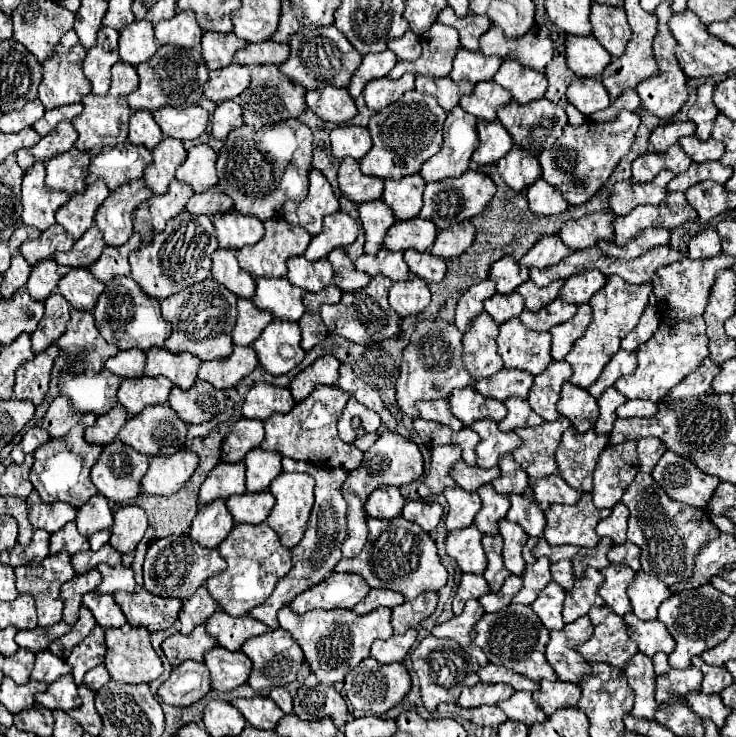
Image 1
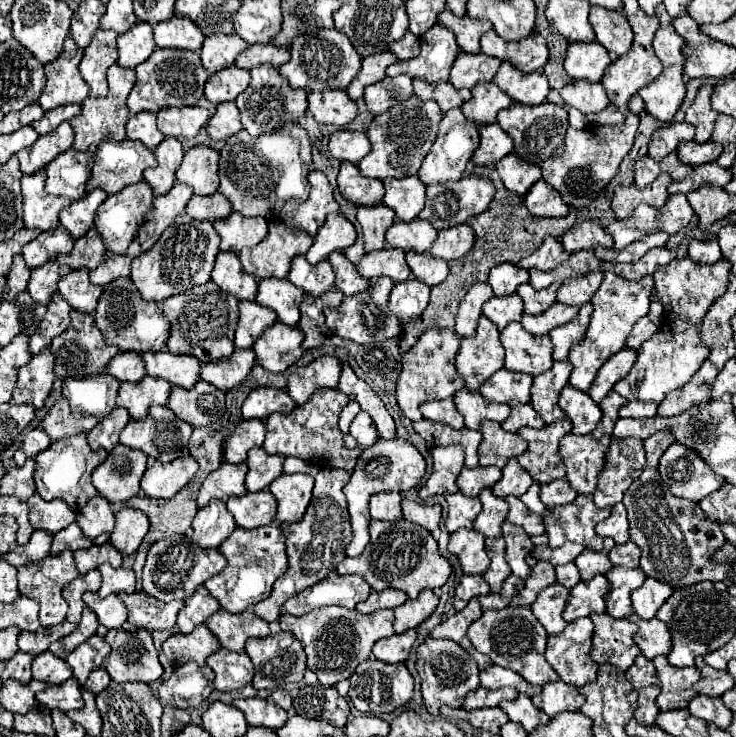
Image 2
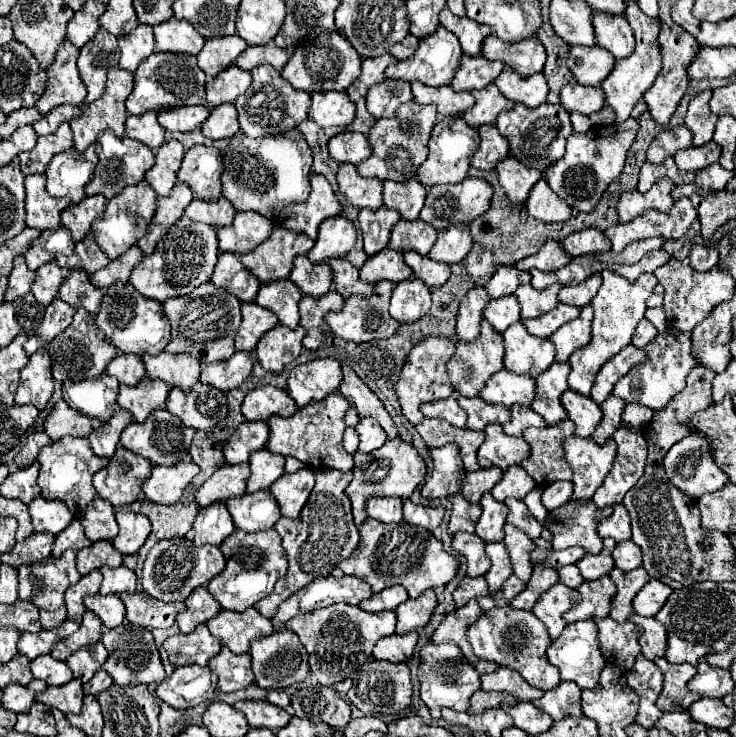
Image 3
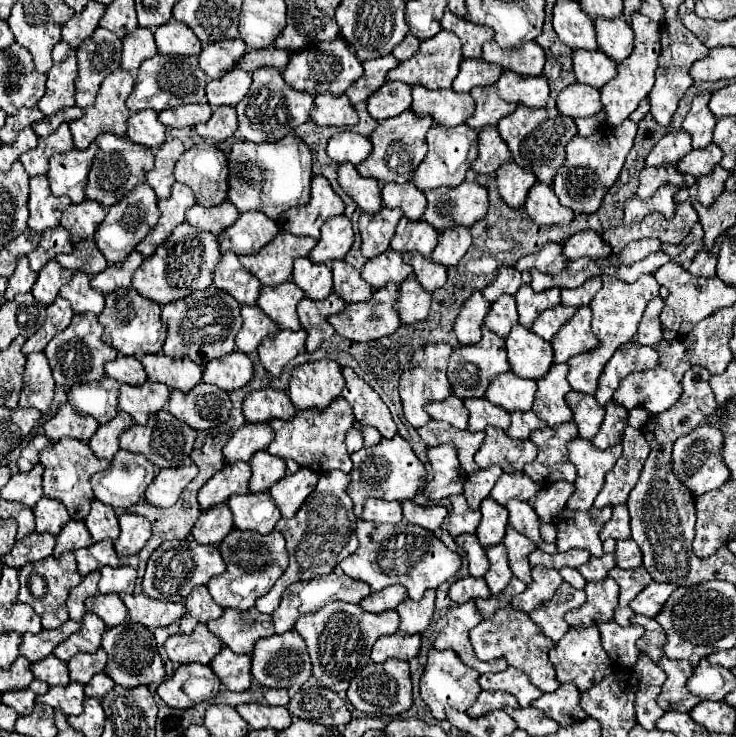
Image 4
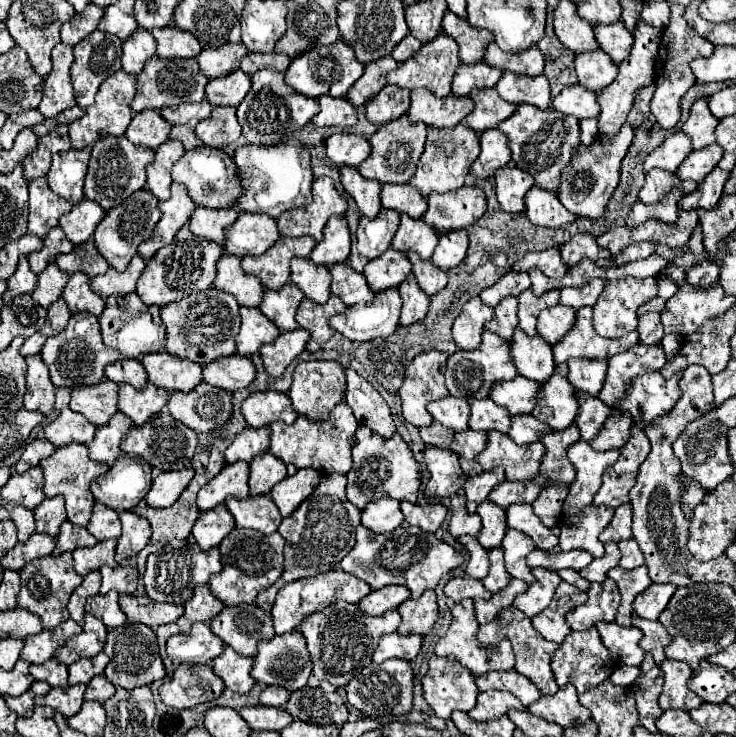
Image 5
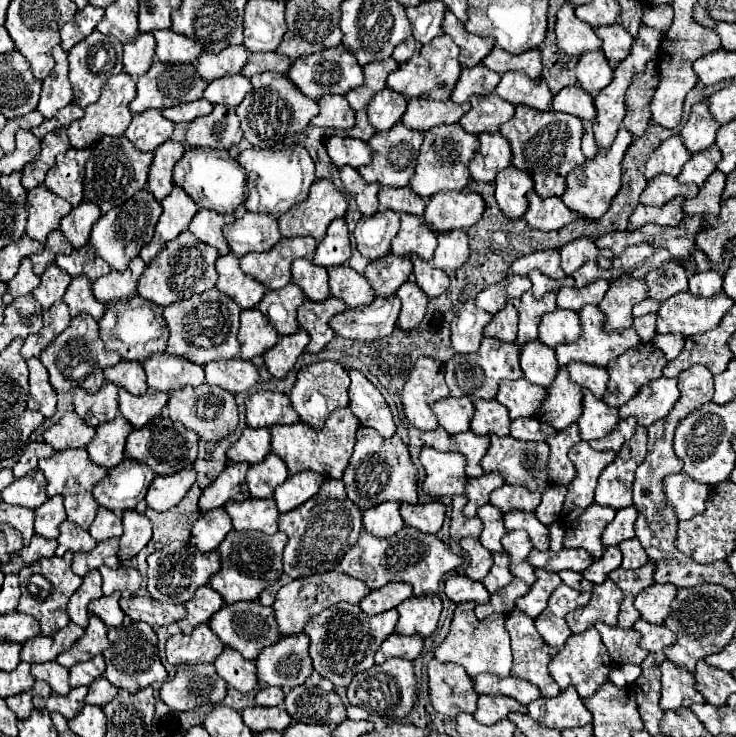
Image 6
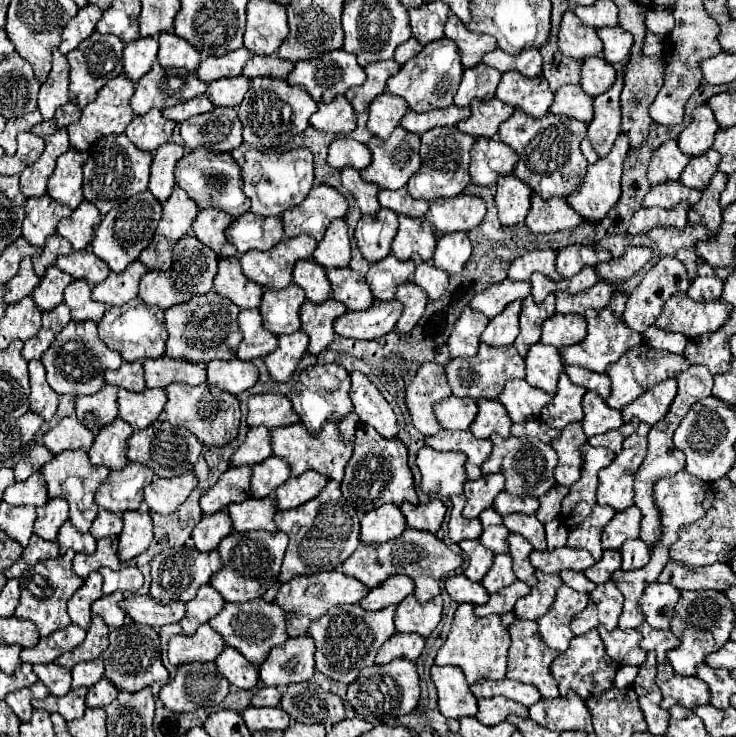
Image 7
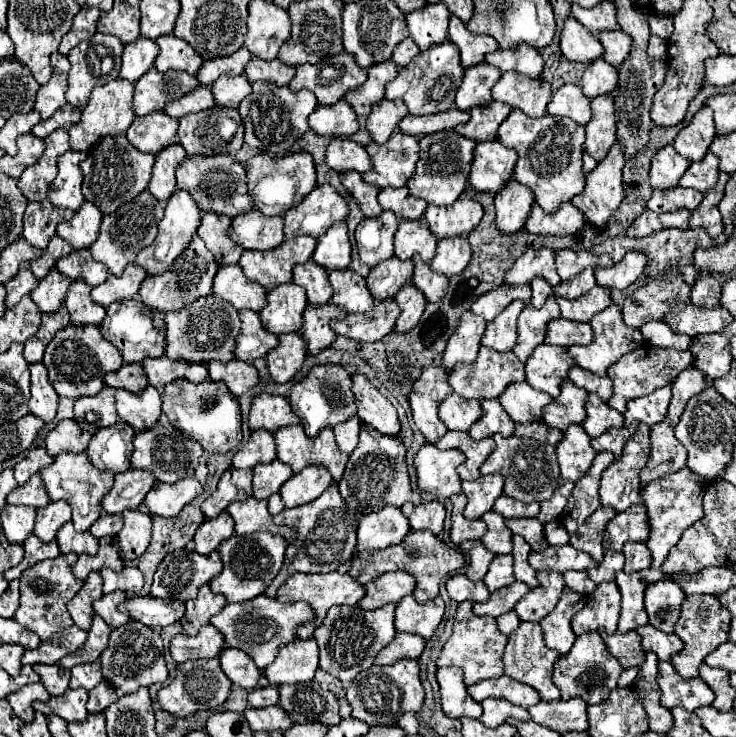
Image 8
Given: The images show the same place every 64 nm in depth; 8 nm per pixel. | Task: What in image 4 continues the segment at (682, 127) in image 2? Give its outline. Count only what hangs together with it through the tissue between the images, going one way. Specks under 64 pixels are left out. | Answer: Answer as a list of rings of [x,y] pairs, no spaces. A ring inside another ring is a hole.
[[[678,130],[672,134],[666,134],[648,154],[646,166],[676,166],[682,156],[686,156],[692,150],[692,138],[688,132]]]

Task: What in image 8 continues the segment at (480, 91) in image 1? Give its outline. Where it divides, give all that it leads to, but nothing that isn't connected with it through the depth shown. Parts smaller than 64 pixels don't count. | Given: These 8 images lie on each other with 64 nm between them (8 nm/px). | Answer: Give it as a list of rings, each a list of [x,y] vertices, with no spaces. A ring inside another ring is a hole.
[[[492,102],[488,106],[472,108],[470,110],[470,122],[460,124],[454,130],[466,138],[472,138],[476,142],[492,142],[498,140],[498,126],[506,120],[510,114],[510,106],[502,102]]]

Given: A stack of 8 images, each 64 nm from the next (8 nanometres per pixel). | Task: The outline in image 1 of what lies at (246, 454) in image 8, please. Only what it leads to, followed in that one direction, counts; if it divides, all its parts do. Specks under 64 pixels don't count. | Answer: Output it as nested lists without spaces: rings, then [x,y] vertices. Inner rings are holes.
[[[240,418],[234,430],[222,442],[222,460],[224,462],[242,462],[246,452],[258,448],[264,440],[264,422]]]

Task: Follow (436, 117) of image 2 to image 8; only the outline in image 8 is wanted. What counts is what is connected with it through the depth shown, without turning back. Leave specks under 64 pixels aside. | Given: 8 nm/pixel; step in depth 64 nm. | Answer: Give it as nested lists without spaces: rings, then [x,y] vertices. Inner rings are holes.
[[[396,130],[386,144],[370,142],[366,150],[372,158],[374,168],[362,174],[364,182],[378,188],[406,186],[418,162],[418,138],[404,136],[400,130]]]

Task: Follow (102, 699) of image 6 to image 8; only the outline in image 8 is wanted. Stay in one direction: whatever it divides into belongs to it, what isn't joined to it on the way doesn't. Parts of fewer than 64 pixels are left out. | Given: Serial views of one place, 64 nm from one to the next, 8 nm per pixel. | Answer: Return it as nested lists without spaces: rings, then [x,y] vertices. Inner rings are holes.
[[[102,680],[96,688],[92,688],[90,692],[90,698],[88,698],[88,712],[104,712],[112,702],[118,700],[118,694],[116,694],[116,688],[112,688],[112,684],[108,684],[106,680]]]

